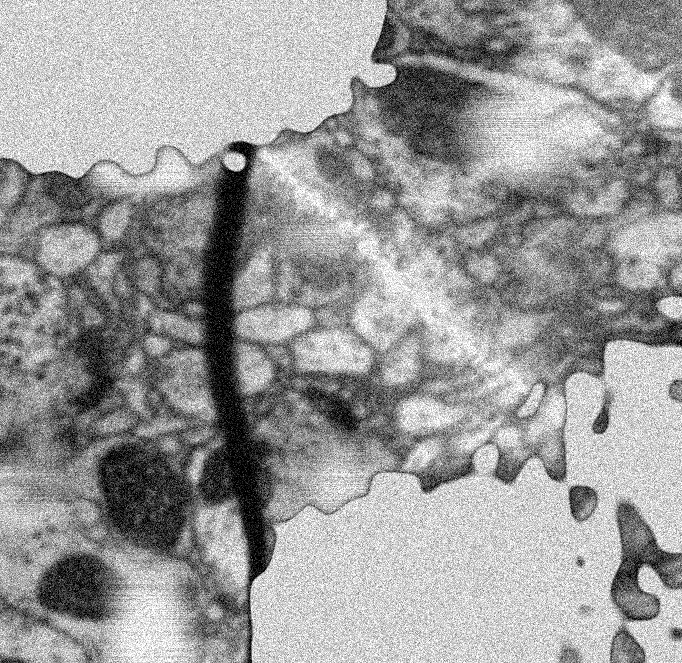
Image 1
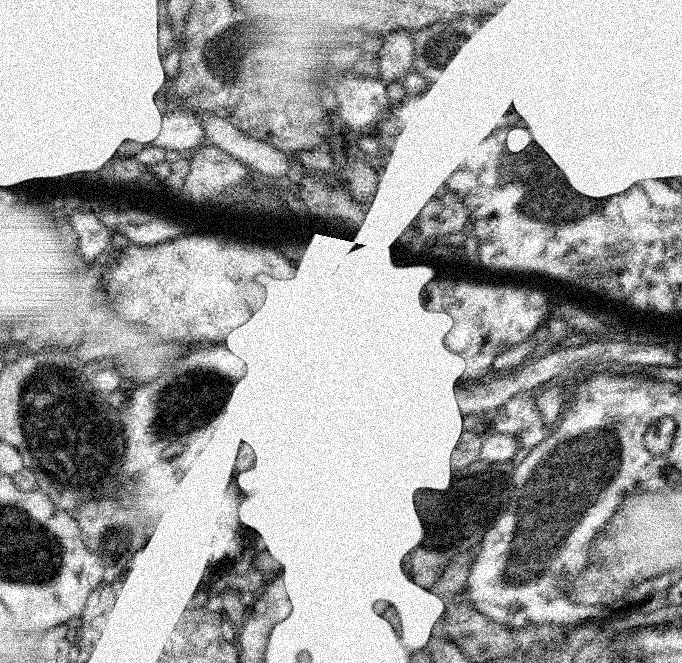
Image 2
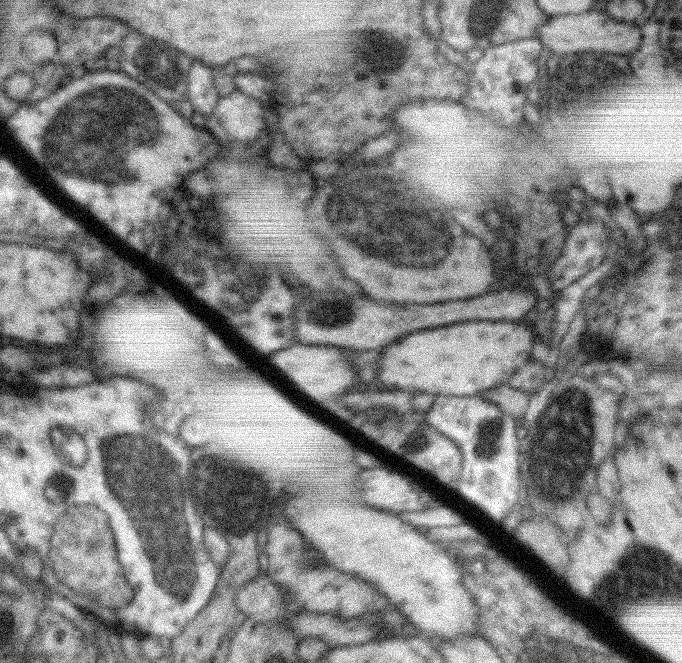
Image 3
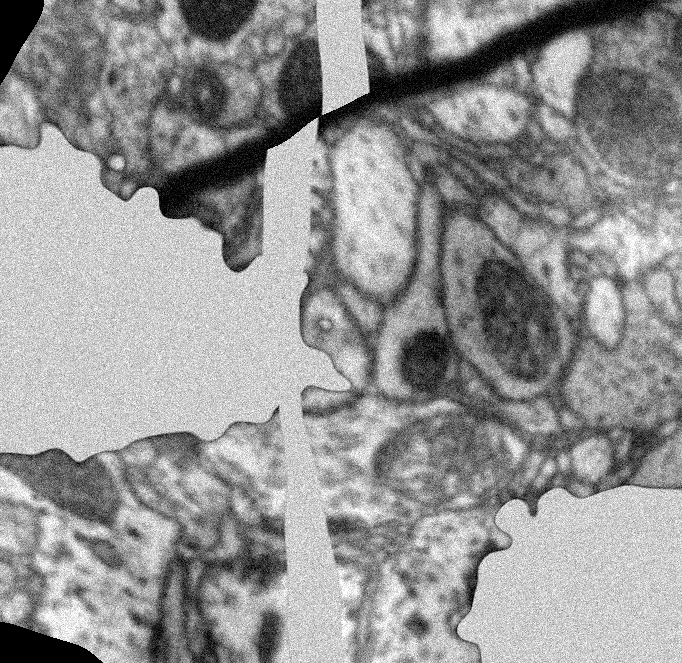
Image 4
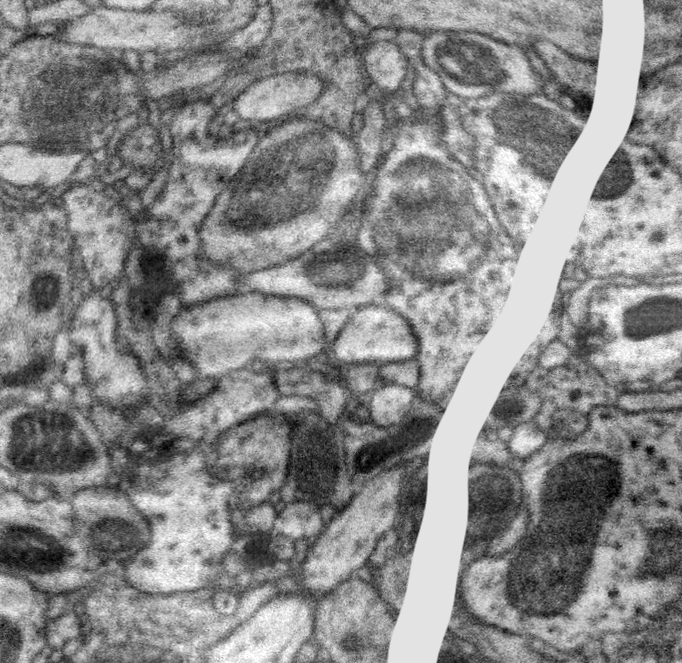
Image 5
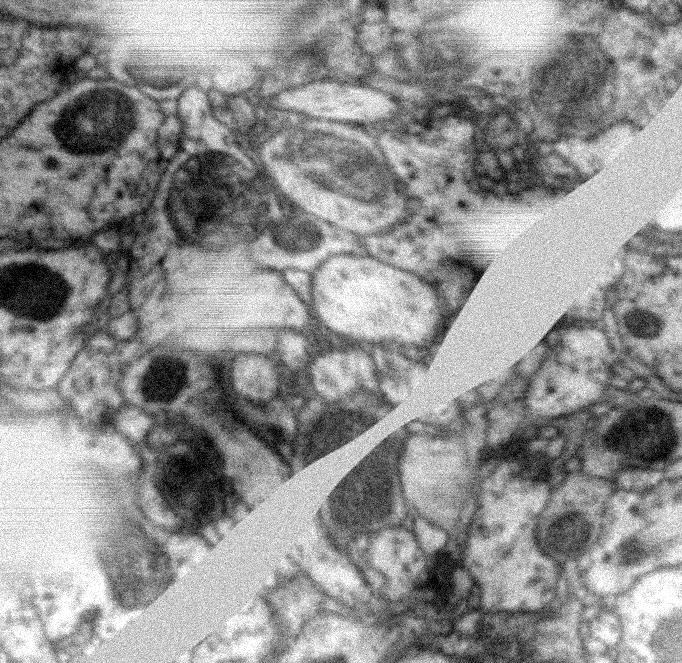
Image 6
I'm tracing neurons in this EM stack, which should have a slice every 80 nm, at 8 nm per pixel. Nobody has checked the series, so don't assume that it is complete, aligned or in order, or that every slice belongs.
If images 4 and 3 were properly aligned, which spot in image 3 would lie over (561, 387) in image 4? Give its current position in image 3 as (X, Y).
(312, 165)

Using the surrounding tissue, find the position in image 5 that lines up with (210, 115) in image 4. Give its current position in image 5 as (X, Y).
(138, 535)

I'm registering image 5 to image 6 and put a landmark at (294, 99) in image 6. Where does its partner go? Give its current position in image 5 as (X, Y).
(331, 86)

